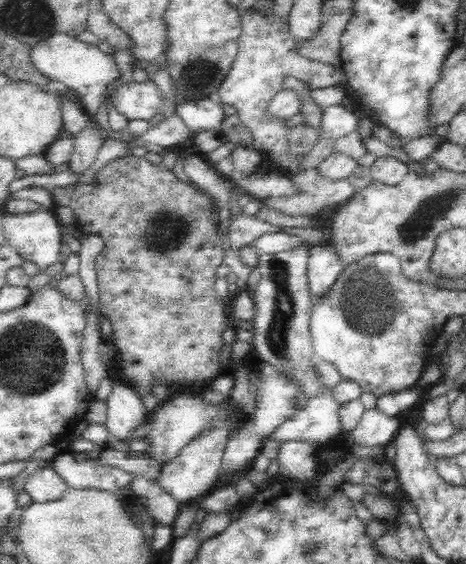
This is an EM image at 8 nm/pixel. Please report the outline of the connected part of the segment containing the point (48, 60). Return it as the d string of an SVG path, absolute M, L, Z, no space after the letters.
M52 33L38 44L30 46L29 59L34 69L47 76L50 80L61 82L67 86L67 91L74 92L81 102L80 108L93 117L100 105L103 93L120 77L118 65L108 49L100 45L87 44L66 33Z

